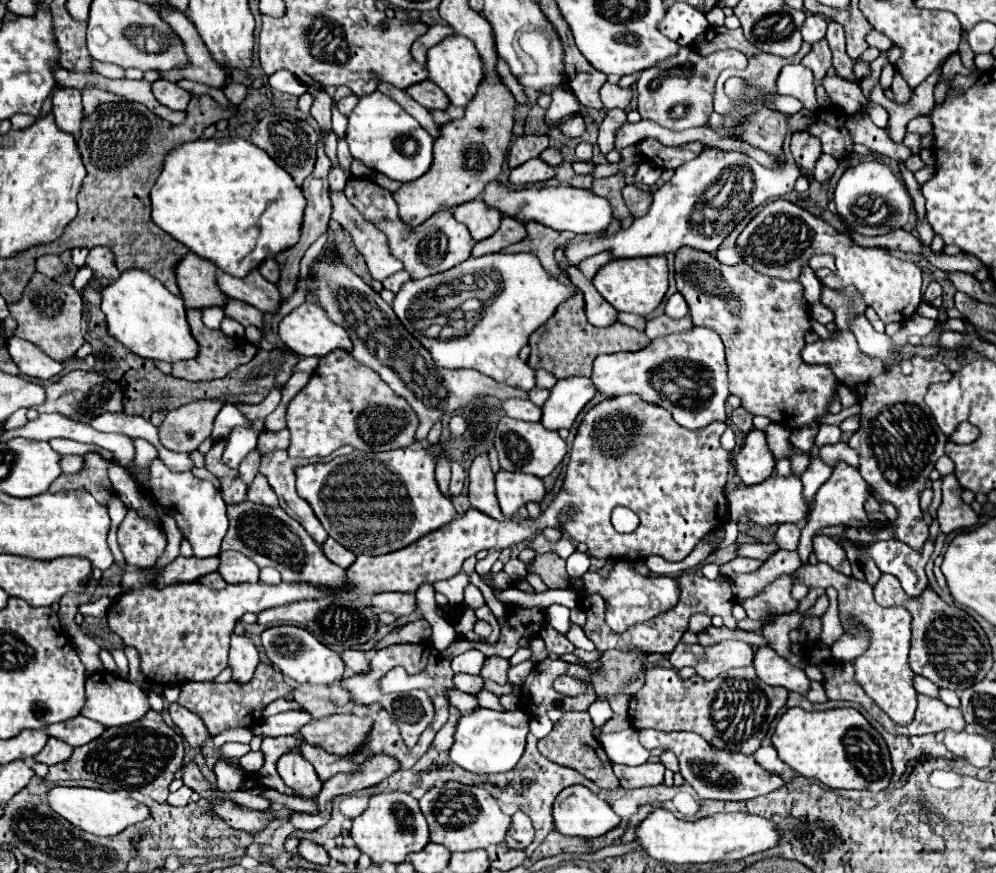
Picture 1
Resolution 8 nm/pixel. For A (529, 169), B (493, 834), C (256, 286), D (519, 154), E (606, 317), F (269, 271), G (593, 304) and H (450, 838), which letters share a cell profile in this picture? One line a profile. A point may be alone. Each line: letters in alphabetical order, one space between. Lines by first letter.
A
B H
C
D
E G
F

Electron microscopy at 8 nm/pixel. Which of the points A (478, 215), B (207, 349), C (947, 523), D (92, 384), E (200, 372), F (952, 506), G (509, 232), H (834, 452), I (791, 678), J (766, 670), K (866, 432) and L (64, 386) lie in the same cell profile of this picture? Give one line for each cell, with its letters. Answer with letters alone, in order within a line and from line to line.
A
B E
C F
D L
G
H
I J
K

